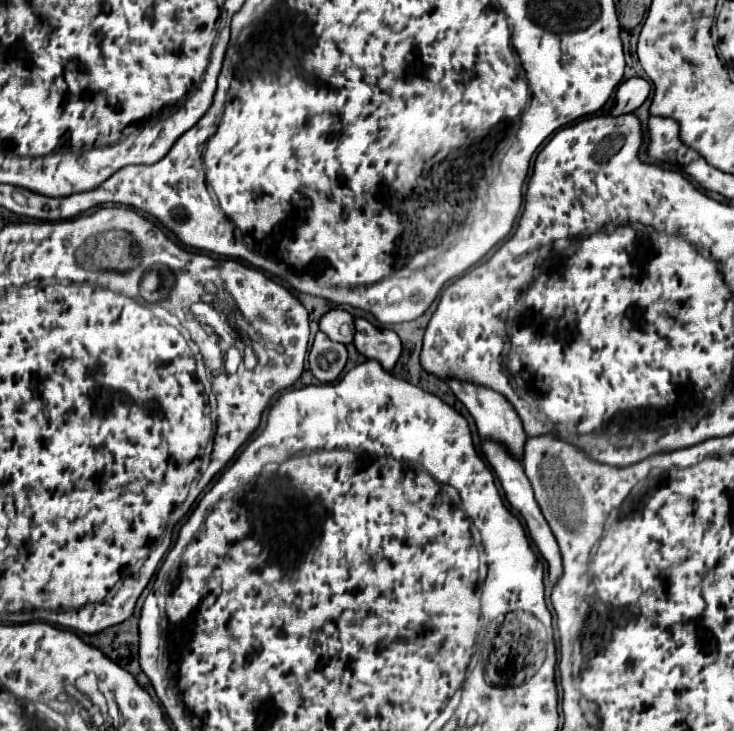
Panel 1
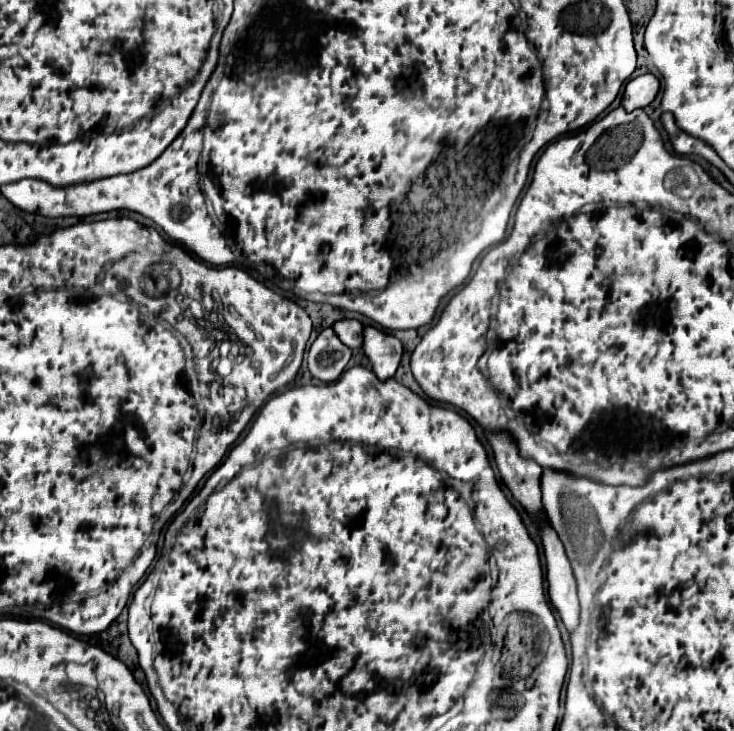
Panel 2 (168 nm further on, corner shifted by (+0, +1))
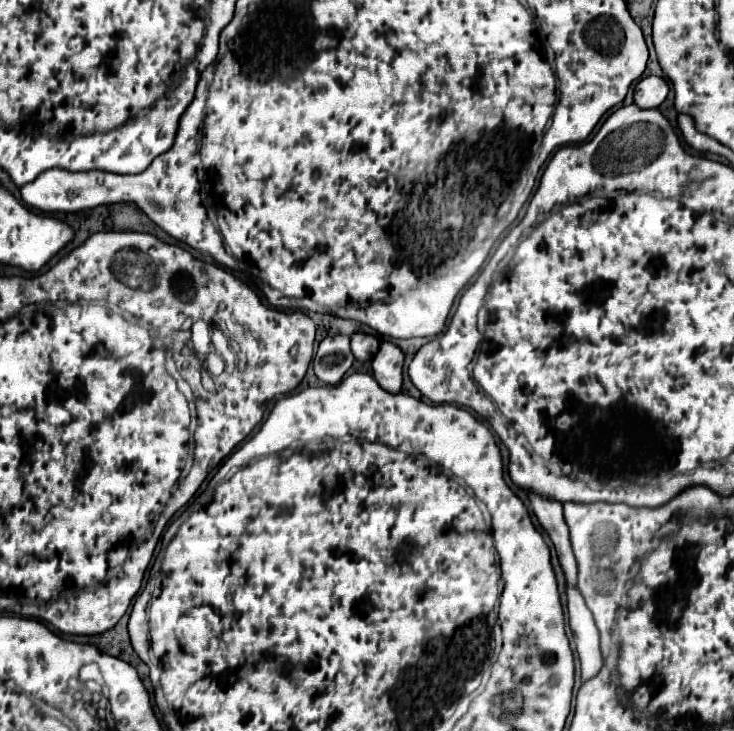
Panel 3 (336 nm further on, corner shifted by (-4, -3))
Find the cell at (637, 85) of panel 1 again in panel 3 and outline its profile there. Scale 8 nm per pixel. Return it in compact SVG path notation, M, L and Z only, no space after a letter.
M648 76L642 78L634 88L634 104L638 108L658 108L668 96L668 84L664 78Z

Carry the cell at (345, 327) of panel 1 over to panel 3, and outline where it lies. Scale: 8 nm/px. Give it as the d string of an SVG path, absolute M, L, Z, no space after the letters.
M356 332L356 334L352 334L350 344L352 344L352 352L354 352L356 360L362 360L364 362L364 360L372 360L374 358L374 352L378 350L380 340L376 336Z

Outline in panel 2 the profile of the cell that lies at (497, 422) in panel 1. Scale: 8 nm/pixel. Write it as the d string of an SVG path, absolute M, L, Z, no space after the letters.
M486 432L492 448L494 458L502 476L502 482L510 488L512 496L526 508L532 520L548 522L546 510L542 504L542 490L540 478L542 468L534 460L526 460L518 454L514 440L506 432L498 432L498 436Z

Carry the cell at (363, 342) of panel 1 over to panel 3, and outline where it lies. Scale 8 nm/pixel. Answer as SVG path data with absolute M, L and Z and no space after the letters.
M382 342L376 356L372 358L376 382L384 390L398 394L402 388L402 366L404 366L404 352L392 342Z

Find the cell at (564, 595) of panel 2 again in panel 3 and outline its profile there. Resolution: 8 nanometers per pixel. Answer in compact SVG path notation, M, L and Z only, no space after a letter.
M568 584L566 600L568 600L568 624L572 630L572 638L576 642L580 662L582 662L582 680L588 680L588 678L596 676L602 666L598 628L594 624L592 612L586 608L584 598L578 588L572 588Z

